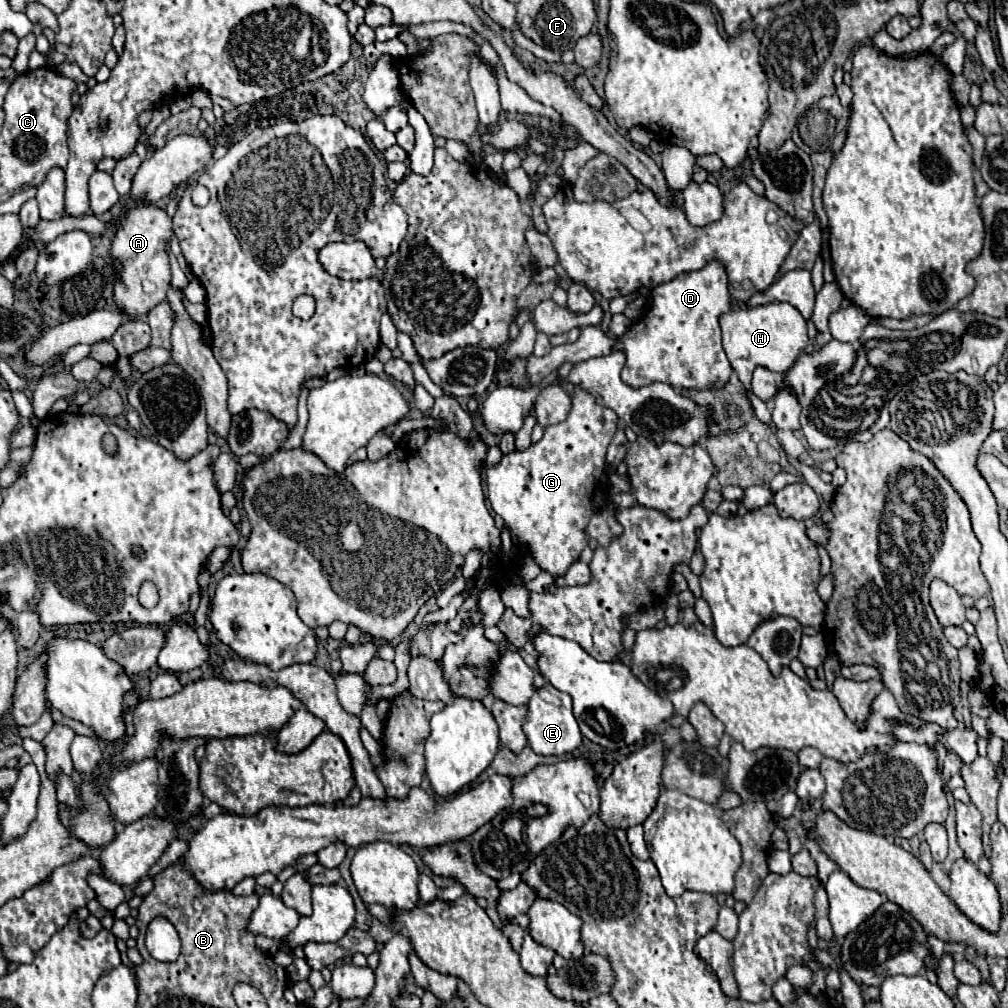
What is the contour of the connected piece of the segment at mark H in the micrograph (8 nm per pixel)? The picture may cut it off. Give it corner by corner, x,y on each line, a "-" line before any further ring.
787,302
779,304
765,304
765,306
755,306
755,308
741,308
741,310
729,310
719,318
721,330
723,330
723,350
737,374
737,378
743,382
743,386
748,390
749,400
756,416
766,424
774,426
771,414
765,402
752,394
750,384
753,370
757,366
763,366
771,372
785,374
797,354
805,348
807,344
807,326
803,316

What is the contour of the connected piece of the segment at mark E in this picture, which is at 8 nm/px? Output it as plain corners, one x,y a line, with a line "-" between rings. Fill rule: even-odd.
547,682
543,688
535,690
531,700
527,702
527,708
529,708
529,716
527,716
525,732
533,752
543,756
563,756
581,746
583,736
581,736
577,718
573,716
573,700
569,694
559,692

